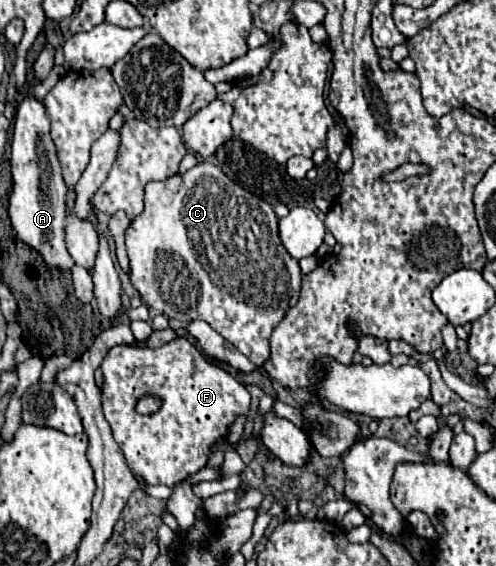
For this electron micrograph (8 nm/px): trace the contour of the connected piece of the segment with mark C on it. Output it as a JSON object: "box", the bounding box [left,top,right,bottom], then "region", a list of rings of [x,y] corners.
{"box":[125,161,301,367],"region":[[[201,161],[199,165],[195,165],[193,169],[185,171],[183,175],[177,173],[177,175],[171,175],[169,179],[147,183],[145,185],[145,195],[143,195],[143,205],[145,205],[143,213],[137,215],[129,223],[129,227],[125,229],[125,247],[127,247],[127,255],[129,255],[129,269],[131,269],[129,279],[131,279],[131,285],[139,291],[141,299],[149,307],[153,307],[155,311],[159,311],[159,313],[163,313],[167,317],[185,321],[185,323],[191,323],[195,319],[207,321],[219,335],[223,335],[229,343],[233,343],[237,347],[237,351],[241,351],[257,367],[262,367],[270,357],[270,333],[275,329],[275,325],[281,321],[281,317],[285,315],[285,311],[291,305],[297,303],[297,299],[299,299],[299,287],[301,287],[301,269],[299,269],[297,261],[281,245],[281,239],[279,239],[279,233],[277,233],[277,221],[279,219],[273,213],[273,207],[267,201],[251,195],[249,191],[245,191],[243,187],[239,187],[237,183],[233,183],[211,161]]]}

